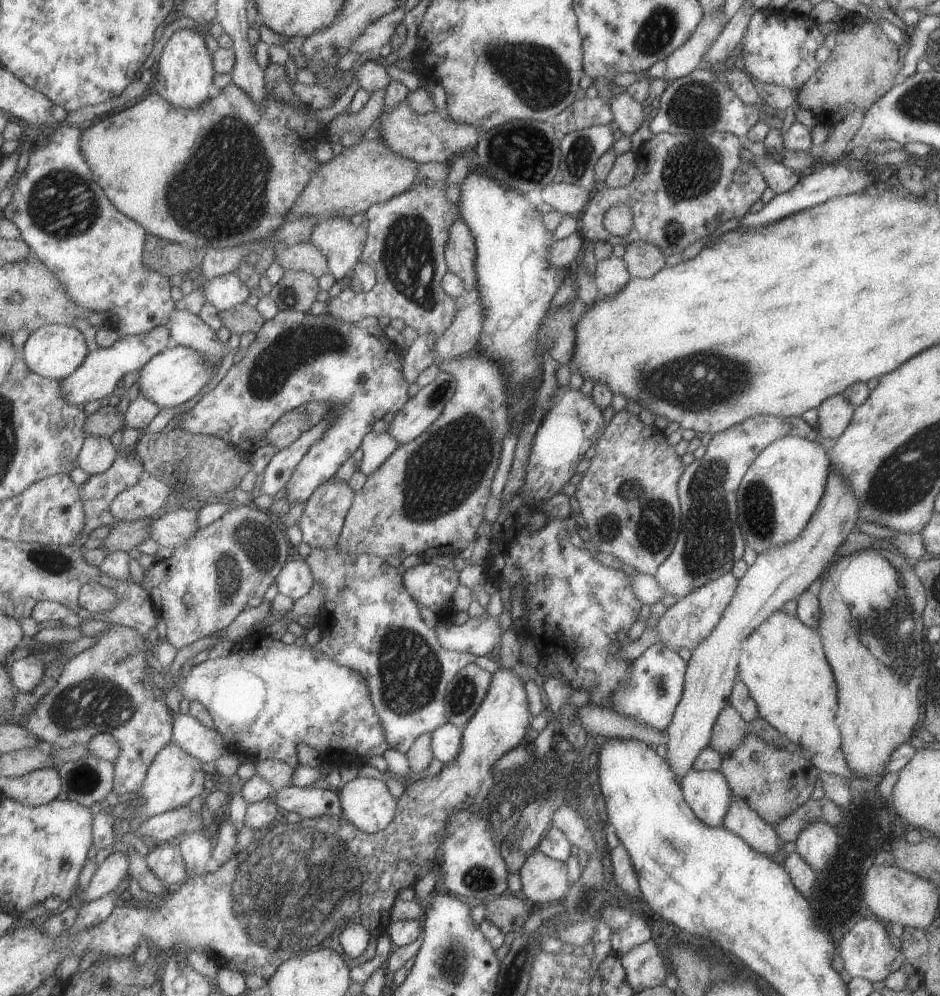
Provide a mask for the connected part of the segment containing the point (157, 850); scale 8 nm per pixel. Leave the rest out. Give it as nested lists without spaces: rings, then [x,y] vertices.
[[[179,842],[157,843],[145,859],[147,867],[163,884],[167,882],[173,886],[189,878]]]

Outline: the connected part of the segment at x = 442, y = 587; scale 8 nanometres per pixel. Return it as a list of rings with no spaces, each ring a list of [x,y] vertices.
[[[421,563],[406,569],[401,578],[404,589],[419,607],[434,609],[450,601],[457,588],[458,571]]]

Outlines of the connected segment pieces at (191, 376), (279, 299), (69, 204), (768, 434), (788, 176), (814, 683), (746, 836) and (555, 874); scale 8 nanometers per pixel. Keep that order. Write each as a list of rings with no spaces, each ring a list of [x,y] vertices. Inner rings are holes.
[[[179,345],[156,354],[139,372],[139,392],[162,408],[177,408],[186,404],[213,378],[210,363],[205,363],[191,347]]]
[[[285,269],[282,278],[275,283],[268,293],[278,310],[294,310],[307,313],[319,292],[317,279],[305,271]]]
[[[67,122],[57,127],[48,139],[31,150],[28,166],[15,177],[15,191],[2,216],[21,229],[22,239],[33,252],[60,278],[72,299],[89,310],[111,311],[119,318],[127,335],[142,335],[158,326],[169,324],[176,311],[169,278],[151,270],[145,264],[148,230],[135,219],[123,214],[97,184],[94,171],[86,161],[80,145],[81,128],[71,128]]]
[[[757,415],[715,433],[705,447],[703,456],[697,460],[694,458],[683,469],[677,483],[677,494],[680,504],[679,532],[676,536],[673,550],[658,566],[654,574],[657,584],[667,595],[681,598],[689,594],[689,592],[697,590],[700,586],[705,585],[706,582],[728,573],[731,570],[731,566],[733,566],[733,562],[737,562],[737,560],[742,558],[745,541],[737,524],[737,487],[760,451],[775,439],[785,436],[799,437],[810,441],[816,441],[819,438],[816,428],[808,425],[801,417],[783,418],[773,415]]]
[[[766,151],[764,158],[755,156],[750,163],[759,169],[768,188],[774,192],[774,195],[790,191],[800,179],[799,174],[773,160]]]
[[[775,611],[742,642],[737,669],[737,676],[755,701],[758,716],[799,745],[801,755],[809,760],[814,754],[837,750],[841,742],[834,723],[837,687],[817,634],[797,617]]]
[[[733,794],[730,807],[723,820],[722,826],[742,838],[755,852],[768,857],[781,853],[784,842],[780,840],[773,826],[761,820],[746,802]]]
[[[541,851],[526,855],[520,874],[520,895],[531,905],[559,902],[568,890],[566,865],[545,856]]]

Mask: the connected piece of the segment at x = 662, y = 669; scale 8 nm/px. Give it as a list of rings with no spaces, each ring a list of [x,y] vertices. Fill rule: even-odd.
[[[659,642],[647,647],[641,656],[631,661],[631,664],[628,686],[612,695],[612,704],[609,708],[613,709],[614,713],[647,723],[658,732],[665,730],[682,697],[687,663],[677,655],[675,650]]]

